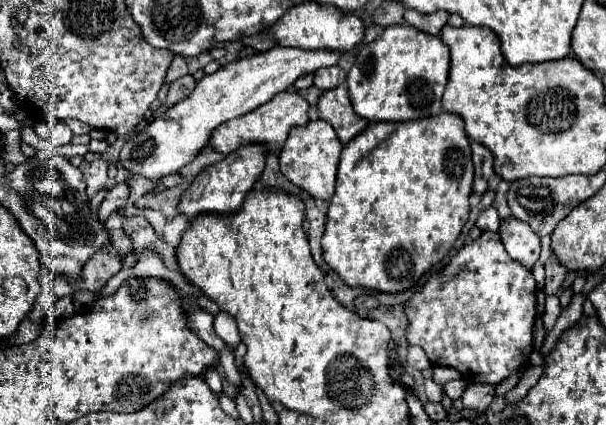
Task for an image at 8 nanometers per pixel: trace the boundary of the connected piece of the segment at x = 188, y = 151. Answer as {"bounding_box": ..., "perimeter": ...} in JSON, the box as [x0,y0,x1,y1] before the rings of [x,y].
{"bounding_box":[121,46,343,180],"perimeter":[[[273,46],[271,50],[257,52],[243,60],[233,60],[225,64],[219,72],[211,76],[203,76],[197,82],[195,90],[173,108],[165,112],[165,116],[155,118],[149,128],[131,136],[121,148],[121,164],[133,172],[143,174],[145,178],[159,180],[163,176],[175,174],[179,168],[189,164],[203,146],[207,146],[209,134],[223,122],[243,116],[257,106],[269,102],[277,92],[283,92],[295,84],[301,76],[313,74],[319,68],[339,64],[343,54],[327,54],[327,50],[295,50]]]}

